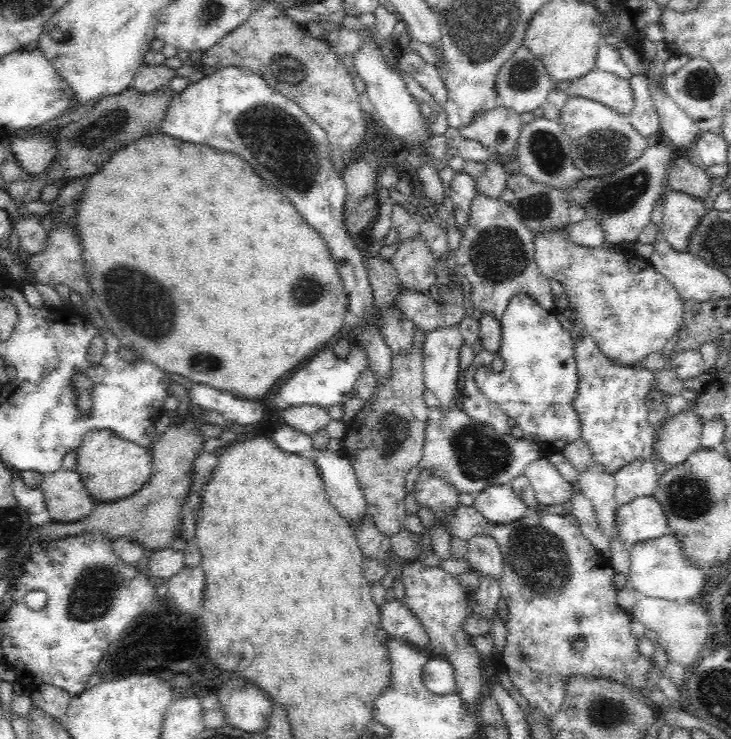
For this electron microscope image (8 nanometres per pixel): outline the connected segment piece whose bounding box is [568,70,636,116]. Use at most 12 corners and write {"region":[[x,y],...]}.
{"region":[[604,70],[572,82],[584,96],[624,116],[636,106],[630,82]]}

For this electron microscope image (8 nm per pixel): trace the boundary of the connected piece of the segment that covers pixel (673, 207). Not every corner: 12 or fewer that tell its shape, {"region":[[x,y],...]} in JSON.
{"region":[[668,190],[664,238],[686,252],[704,198]]}

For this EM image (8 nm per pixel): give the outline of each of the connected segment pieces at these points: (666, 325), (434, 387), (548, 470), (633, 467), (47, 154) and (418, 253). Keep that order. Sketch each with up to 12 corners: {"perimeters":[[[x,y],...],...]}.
{"perimeters":[[[534,236],[542,274],[614,364],[680,334],[686,302],[618,244]],[[424,336],[424,384],[442,410],[460,408],[462,336]],[[546,456],[524,476],[542,508],[572,500],[572,484]],[[650,458],[614,474],[620,508],[654,496],[660,480]],[[50,136],[16,140],[14,156],[32,176],[52,164]],[[424,238],[390,260],[406,290],[430,294],[438,262]]]}

